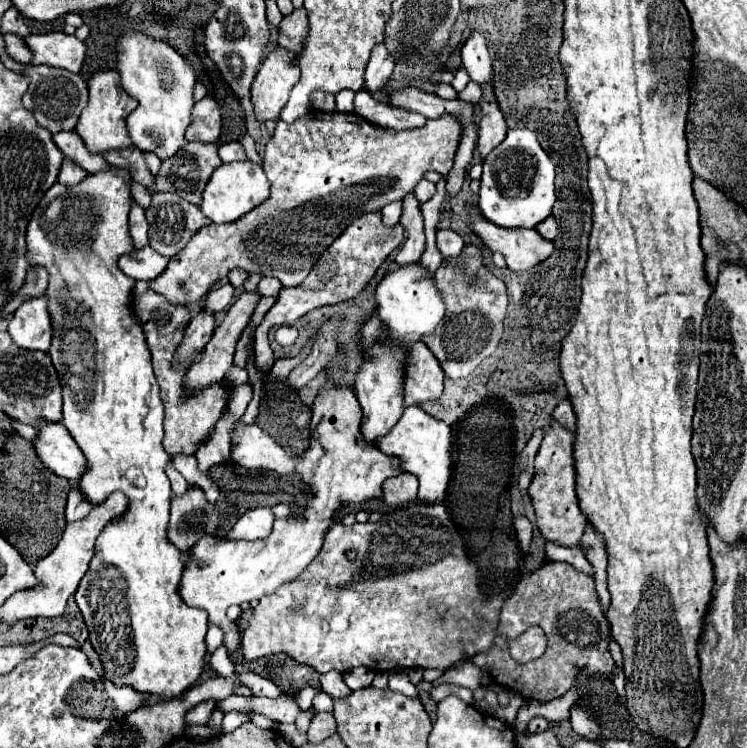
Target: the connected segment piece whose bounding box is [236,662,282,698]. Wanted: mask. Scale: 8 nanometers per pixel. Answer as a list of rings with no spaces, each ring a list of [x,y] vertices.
[[[238,662],[238,664],[236,664],[236,674],[238,674],[238,678],[244,682],[244,686],[250,688],[250,692],[252,692],[254,696],[270,696],[270,698],[276,698],[276,696],[282,694],[280,688],[278,688],[272,680],[262,678],[260,674],[252,672],[244,662]]]

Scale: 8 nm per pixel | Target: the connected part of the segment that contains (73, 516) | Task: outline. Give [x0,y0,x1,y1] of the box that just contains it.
[66,490,90,522]

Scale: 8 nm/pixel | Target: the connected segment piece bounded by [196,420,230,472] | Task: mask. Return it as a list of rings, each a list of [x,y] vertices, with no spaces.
[[[220,420],[216,424],[216,430],[212,434],[212,438],[198,448],[196,458],[198,458],[198,470],[200,472],[208,472],[210,466],[218,464],[218,460],[226,460],[226,454],[230,454],[230,432],[224,420]]]

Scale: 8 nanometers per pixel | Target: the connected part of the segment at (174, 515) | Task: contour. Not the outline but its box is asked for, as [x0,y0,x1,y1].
[170,488,220,550]

